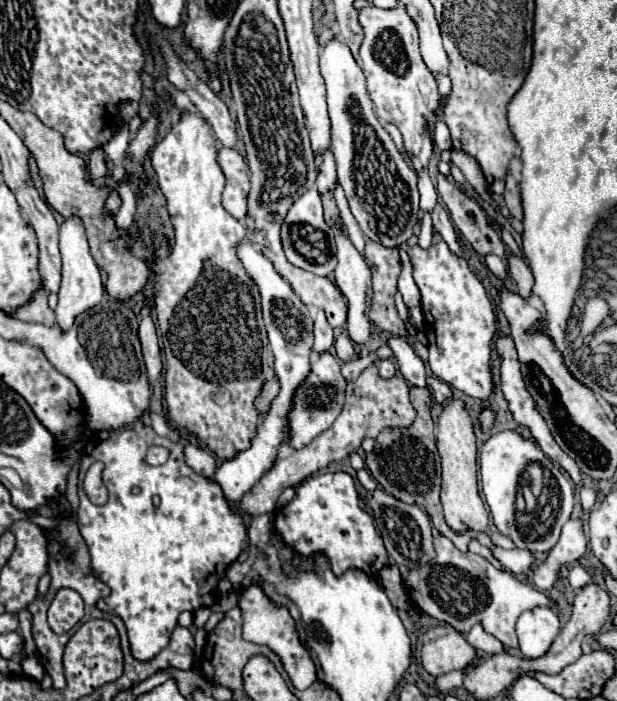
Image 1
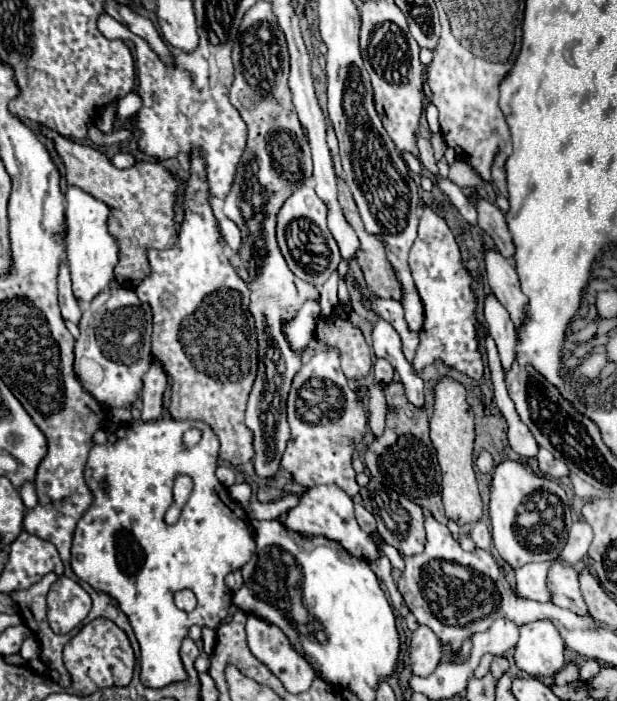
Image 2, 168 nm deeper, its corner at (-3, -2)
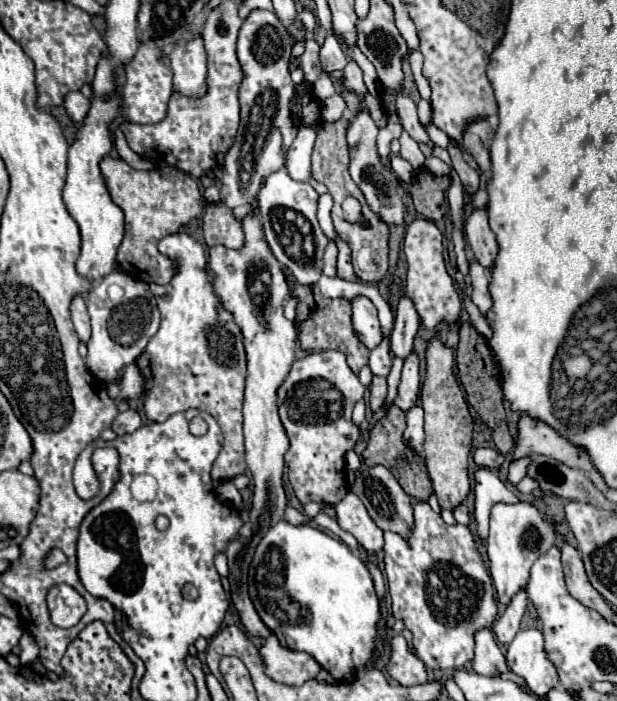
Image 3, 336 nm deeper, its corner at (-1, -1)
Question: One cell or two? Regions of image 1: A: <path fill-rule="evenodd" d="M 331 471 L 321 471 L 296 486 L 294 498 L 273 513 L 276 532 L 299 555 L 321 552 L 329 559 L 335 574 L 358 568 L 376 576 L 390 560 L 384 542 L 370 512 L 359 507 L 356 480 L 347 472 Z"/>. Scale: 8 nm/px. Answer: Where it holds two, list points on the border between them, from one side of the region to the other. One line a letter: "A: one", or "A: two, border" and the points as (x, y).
A: one

